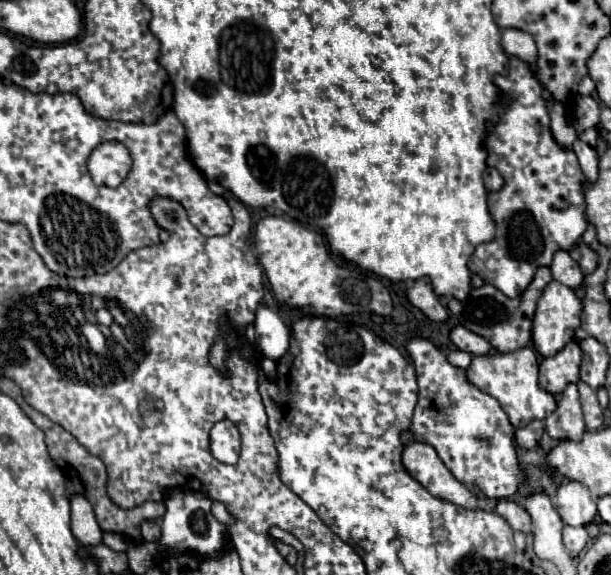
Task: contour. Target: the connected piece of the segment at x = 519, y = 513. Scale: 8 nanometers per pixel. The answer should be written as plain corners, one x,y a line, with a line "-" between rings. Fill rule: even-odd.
499,500
497,502
497,514
501,514
515,532
531,534
531,516
525,508
515,504
513,500

